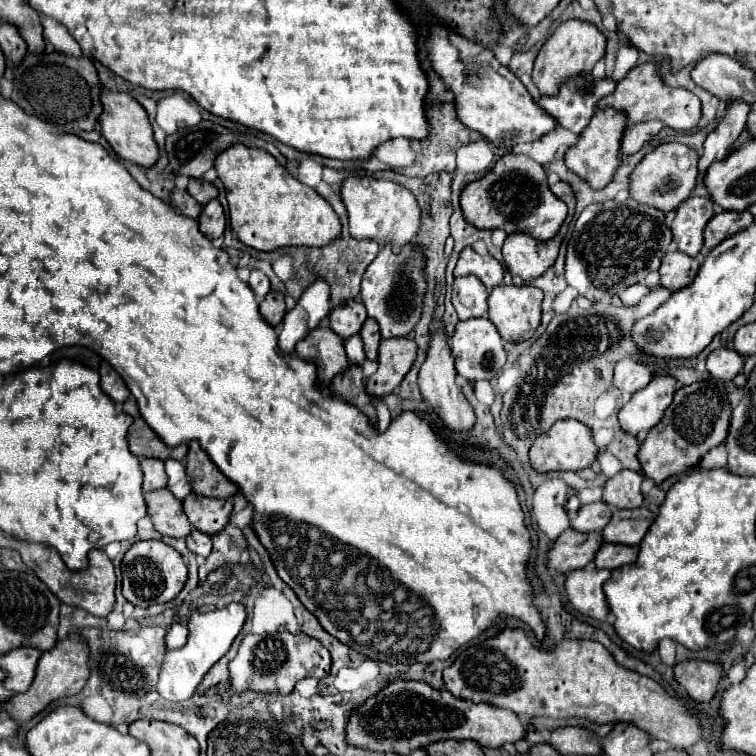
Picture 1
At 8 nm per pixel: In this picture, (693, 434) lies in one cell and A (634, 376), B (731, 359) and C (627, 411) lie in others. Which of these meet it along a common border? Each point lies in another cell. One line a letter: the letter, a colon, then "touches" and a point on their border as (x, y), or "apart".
A: apart
B: touches (716, 379)
C: touches (662, 417)

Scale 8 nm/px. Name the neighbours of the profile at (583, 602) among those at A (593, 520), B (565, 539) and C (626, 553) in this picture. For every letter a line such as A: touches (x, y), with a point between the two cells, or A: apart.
A: apart
B: touches (578, 568)
C: touches (600, 568)

